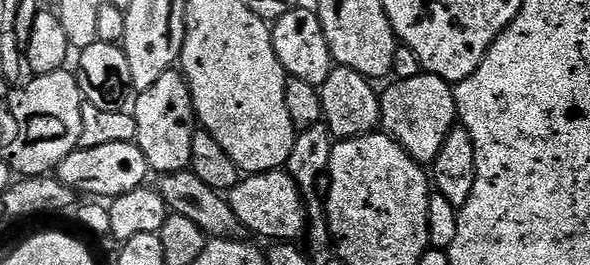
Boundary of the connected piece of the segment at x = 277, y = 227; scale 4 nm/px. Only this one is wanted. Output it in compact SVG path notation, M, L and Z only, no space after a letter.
M286 170L263 171L259 175L240 178L238 185L226 192L225 198L233 213L237 213L237 217L252 236L260 235L263 239L271 239L270 241L295 241L298 240L298 235L300 238L307 230L305 196L296 185L294 177L288 175Z

